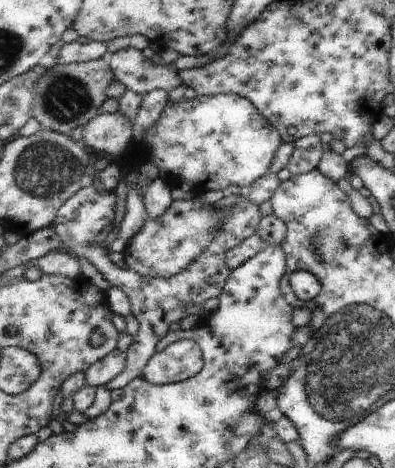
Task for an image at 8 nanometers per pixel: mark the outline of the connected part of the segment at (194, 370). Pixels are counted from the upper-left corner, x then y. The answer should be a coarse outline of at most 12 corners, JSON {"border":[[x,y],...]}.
{"border":[[181,339],[157,351],[141,377],[153,385],[199,375],[200,344]]}

